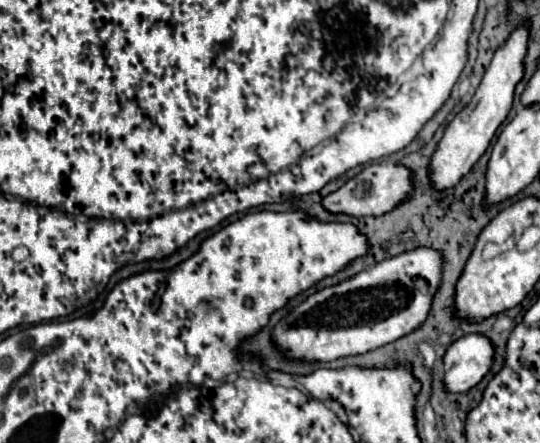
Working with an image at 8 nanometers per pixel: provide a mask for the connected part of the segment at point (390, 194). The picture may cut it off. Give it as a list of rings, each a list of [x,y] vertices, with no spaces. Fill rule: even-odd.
[[[387,161],[387,163],[375,163],[375,165],[365,167],[359,175],[349,179],[343,187],[325,195],[321,205],[329,213],[345,213],[345,215],[351,215],[351,217],[383,215],[383,213],[391,211],[393,207],[397,207],[403,201],[403,197],[407,197],[407,193],[411,193],[411,173],[409,173],[409,169],[403,167],[403,165],[395,165],[395,163]]]

